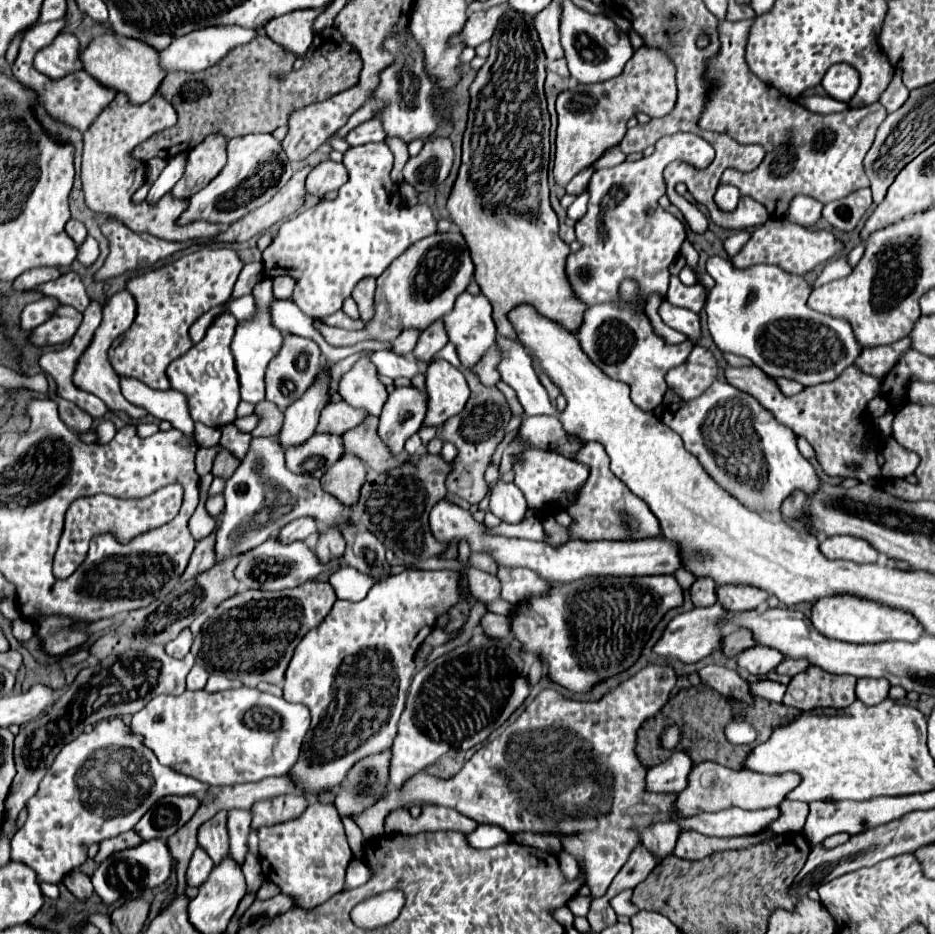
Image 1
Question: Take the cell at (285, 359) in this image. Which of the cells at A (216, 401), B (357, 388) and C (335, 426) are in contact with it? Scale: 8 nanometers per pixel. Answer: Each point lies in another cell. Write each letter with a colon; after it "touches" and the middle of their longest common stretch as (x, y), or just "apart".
A: apart
B: apart
C: apart

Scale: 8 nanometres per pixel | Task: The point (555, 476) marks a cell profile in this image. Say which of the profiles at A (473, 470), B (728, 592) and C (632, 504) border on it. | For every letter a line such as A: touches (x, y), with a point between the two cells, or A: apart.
A: apart
B: apart
C: touches (588, 475)

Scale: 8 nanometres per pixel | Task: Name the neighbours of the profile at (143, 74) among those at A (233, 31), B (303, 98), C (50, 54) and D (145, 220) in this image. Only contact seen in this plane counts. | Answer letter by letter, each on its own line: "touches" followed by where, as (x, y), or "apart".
A: touches (161, 64)
B: touches (161, 82)
C: touches (81, 61)
D: touches (133, 102)

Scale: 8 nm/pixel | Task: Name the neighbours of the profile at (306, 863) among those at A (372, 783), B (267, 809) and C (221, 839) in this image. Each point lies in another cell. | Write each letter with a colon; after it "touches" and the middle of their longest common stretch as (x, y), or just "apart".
A: touches (337, 810)
B: touches (285, 820)
C: apart

